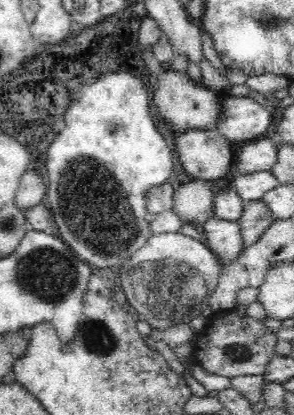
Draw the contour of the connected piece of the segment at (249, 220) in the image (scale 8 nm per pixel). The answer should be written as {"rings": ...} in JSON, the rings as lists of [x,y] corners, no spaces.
{"rings":[[[255,200],[245,203],[243,214],[237,220],[244,248],[249,248],[249,245],[255,244],[261,238],[261,234],[266,231],[266,228],[269,228],[277,220],[264,201]]]}

